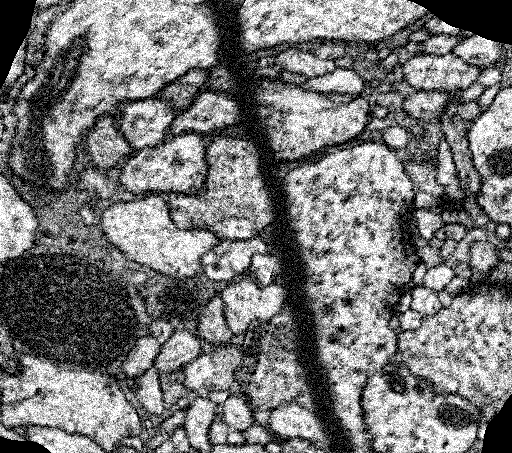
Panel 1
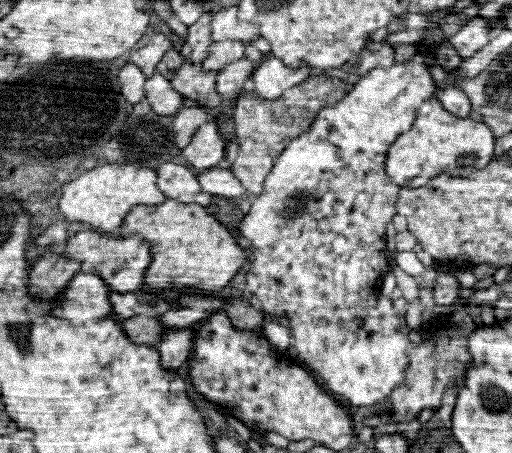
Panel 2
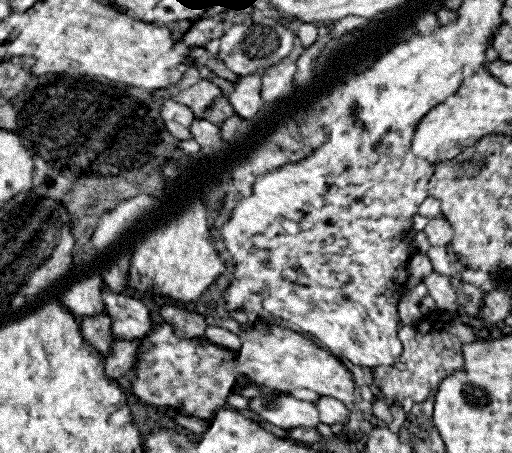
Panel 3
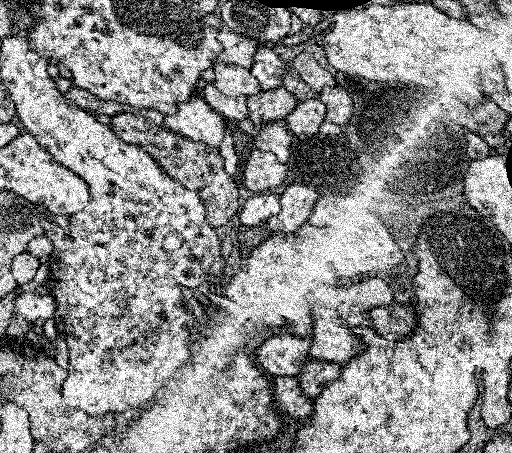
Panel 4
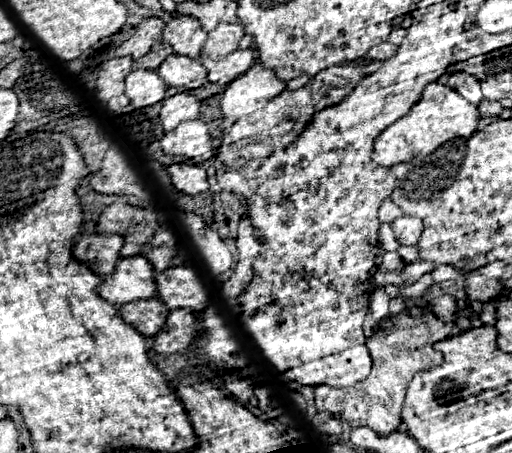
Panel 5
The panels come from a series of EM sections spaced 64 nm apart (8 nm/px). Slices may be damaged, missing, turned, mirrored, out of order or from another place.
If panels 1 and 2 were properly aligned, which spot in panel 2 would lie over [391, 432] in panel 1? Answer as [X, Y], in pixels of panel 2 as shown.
[422, 129]

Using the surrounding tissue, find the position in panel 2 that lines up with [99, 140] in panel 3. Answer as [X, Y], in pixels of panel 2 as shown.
[63, 122]

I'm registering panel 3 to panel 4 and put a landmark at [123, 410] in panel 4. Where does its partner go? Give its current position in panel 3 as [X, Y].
[353, 359]

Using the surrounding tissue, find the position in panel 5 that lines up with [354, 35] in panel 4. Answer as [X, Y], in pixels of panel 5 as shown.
[97, 4]

